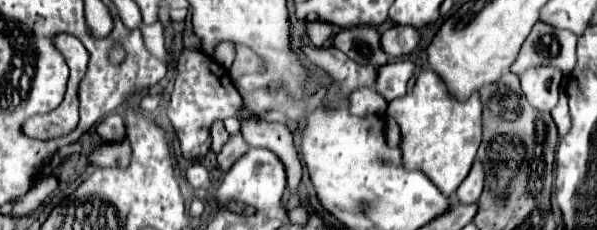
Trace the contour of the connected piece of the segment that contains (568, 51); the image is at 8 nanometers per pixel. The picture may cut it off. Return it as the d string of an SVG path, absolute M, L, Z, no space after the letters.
M540 21L524 41L512 71L520 75L528 65L556 65L564 75L576 67L576 35Z

